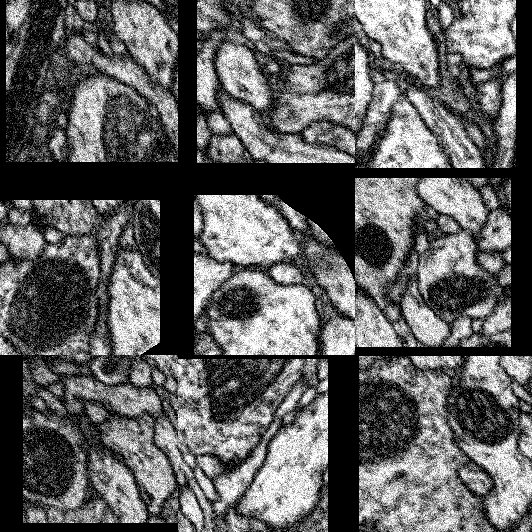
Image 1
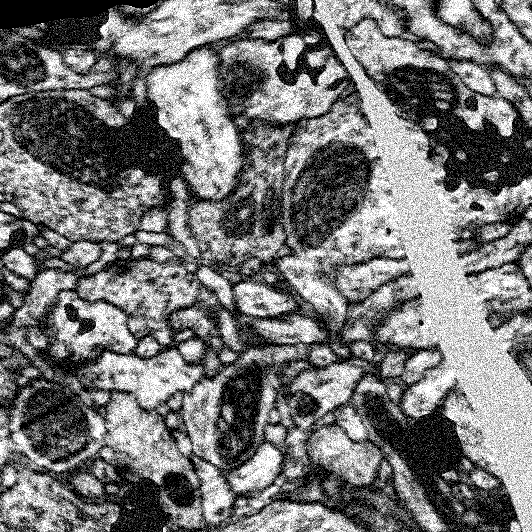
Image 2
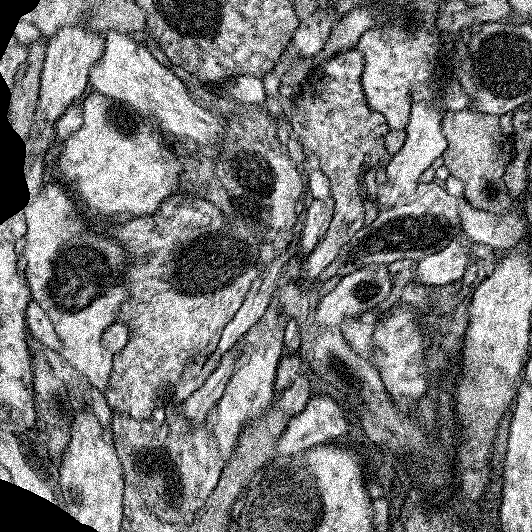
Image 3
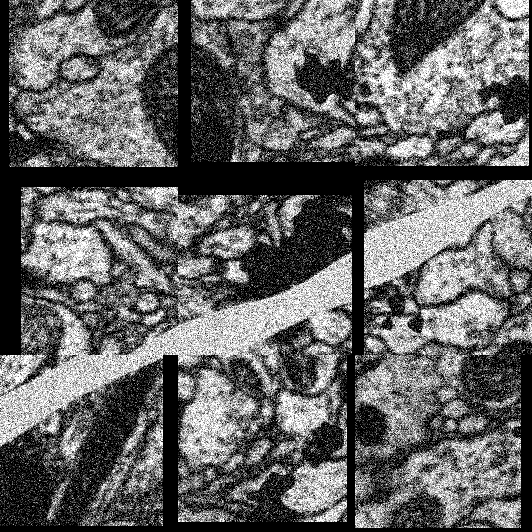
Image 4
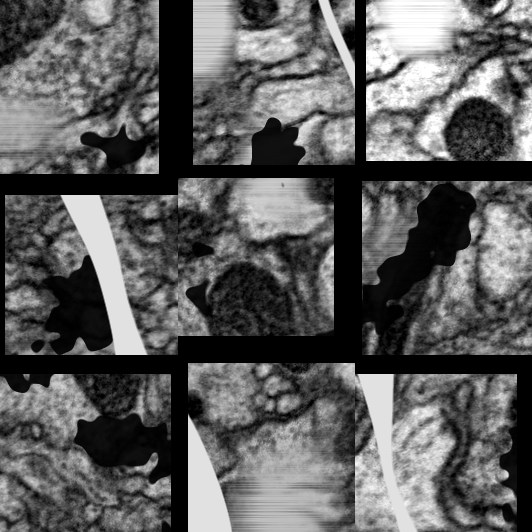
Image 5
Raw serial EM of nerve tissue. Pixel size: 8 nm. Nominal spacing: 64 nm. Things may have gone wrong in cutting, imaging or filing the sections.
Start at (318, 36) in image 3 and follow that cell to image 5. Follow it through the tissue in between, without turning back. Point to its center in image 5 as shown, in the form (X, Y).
(0, 169)

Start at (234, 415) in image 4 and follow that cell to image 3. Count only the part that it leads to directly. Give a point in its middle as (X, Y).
(398, 354)

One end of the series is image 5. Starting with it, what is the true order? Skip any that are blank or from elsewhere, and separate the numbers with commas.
5, 4, 1, 2, 3

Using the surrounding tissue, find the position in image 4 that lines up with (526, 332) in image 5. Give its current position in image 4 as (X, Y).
(222, 509)

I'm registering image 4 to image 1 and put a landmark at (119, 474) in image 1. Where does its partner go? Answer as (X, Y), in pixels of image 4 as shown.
(466, 317)

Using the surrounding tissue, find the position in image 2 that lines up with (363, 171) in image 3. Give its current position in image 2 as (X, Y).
(185, 324)

